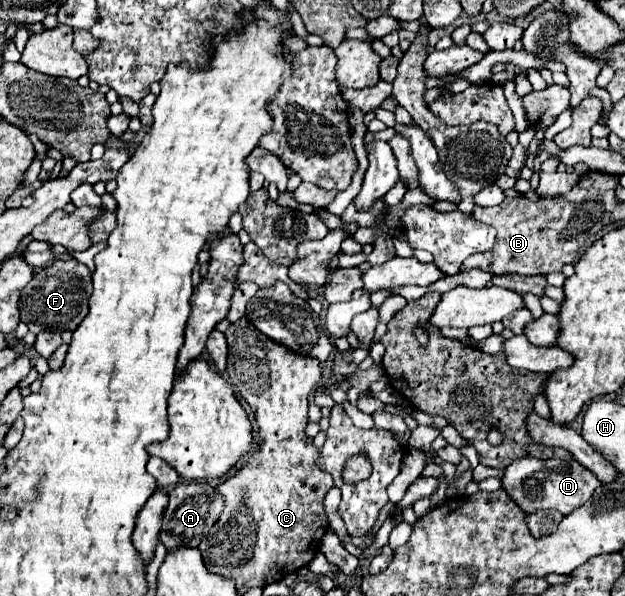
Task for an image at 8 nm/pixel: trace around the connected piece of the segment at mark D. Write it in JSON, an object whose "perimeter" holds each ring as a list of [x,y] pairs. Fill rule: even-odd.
{"perimeter":[[[522,457],[522,459],[512,461],[512,465],[508,465],[504,469],[504,477],[502,477],[502,489],[528,515],[538,511],[538,509],[558,509],[566,515],[566,513],[574,511],[576,507],[584,505],[592,497],[594,489],[598,489],[598,487],[600,487],[600,481],[596,479],[596,475],[592,471],[584,469],[574,459],[570,459],[570,461],[562,461],[562,459],[542,461],[542,459],[536,459],[536,457]],[[530,477],[536,477],[542,483],[542,491],[540,491],[538,499],[528,497],[526,491],[524,491],[524,481],[530,479]]]}

